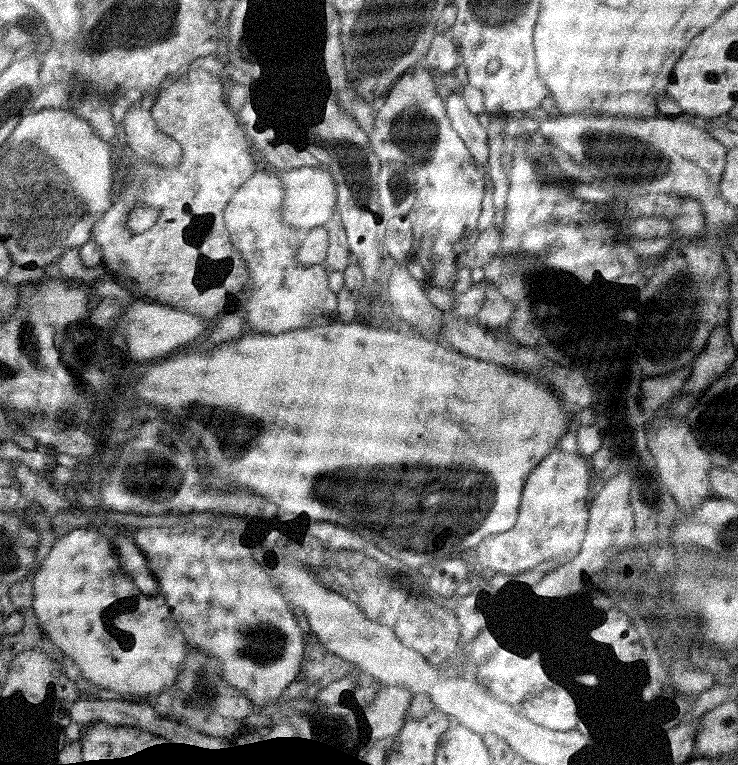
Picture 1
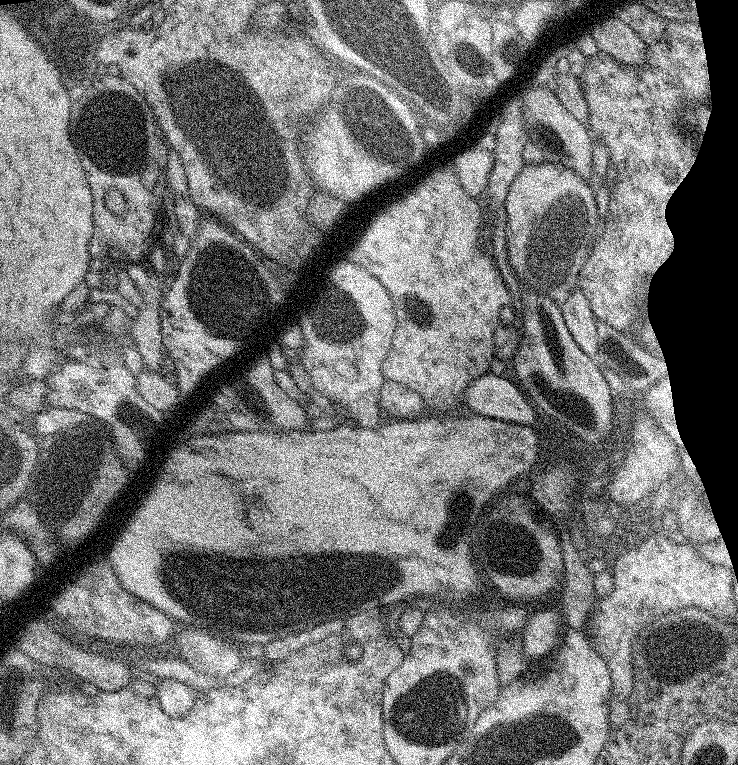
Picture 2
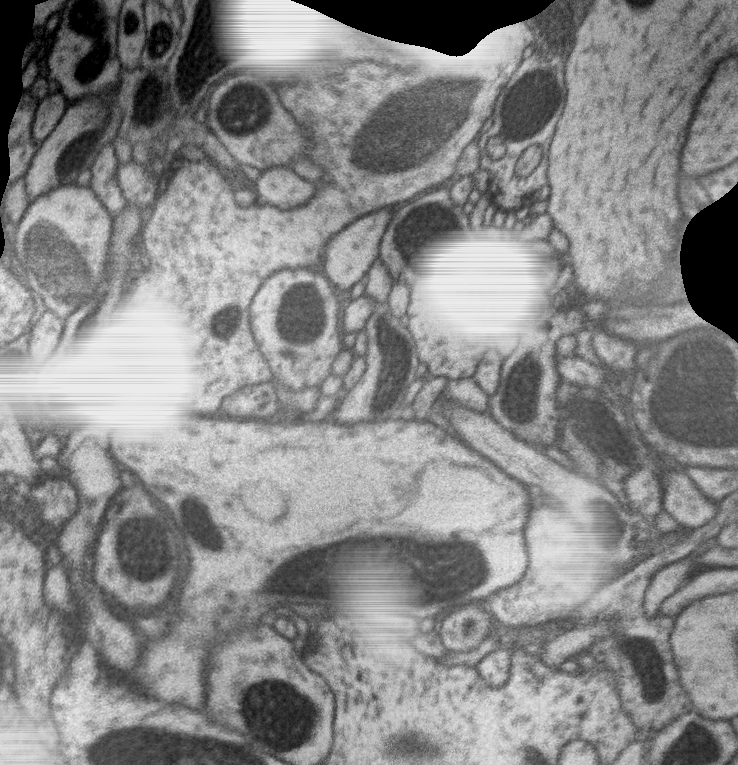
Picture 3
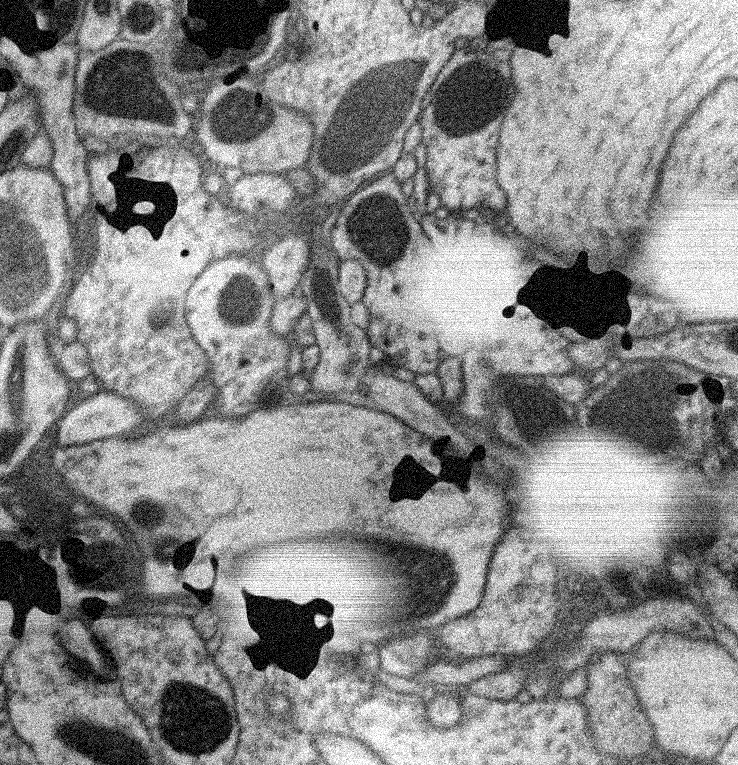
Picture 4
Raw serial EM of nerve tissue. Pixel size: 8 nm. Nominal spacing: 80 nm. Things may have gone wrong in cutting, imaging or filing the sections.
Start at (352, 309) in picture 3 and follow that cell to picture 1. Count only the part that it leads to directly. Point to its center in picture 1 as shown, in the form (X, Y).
(314, 251)

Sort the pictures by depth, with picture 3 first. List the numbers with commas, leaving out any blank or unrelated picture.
3, 2, 4, 1

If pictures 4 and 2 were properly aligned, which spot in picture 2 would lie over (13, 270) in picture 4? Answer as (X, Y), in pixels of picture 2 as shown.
(554, 260)

